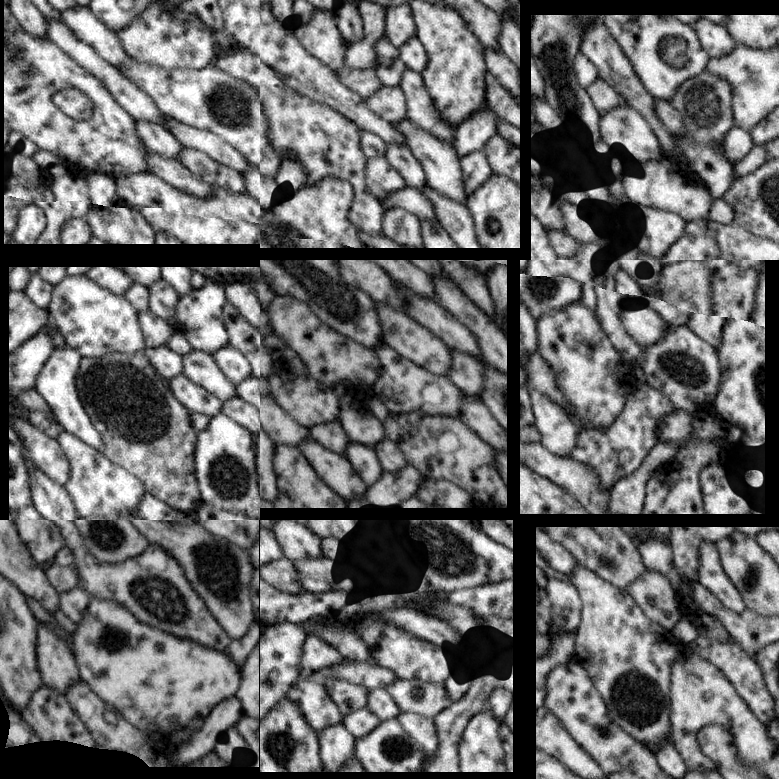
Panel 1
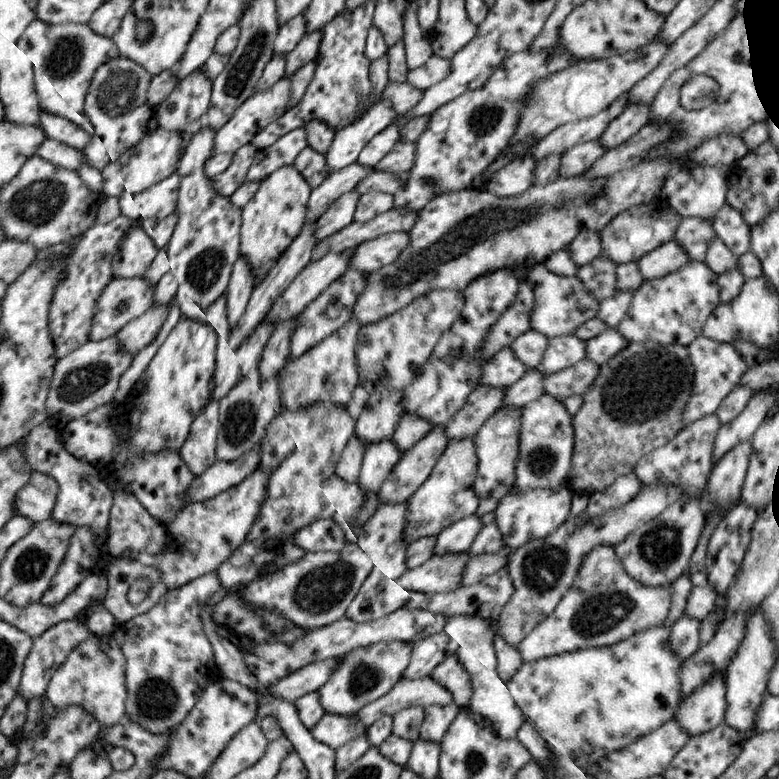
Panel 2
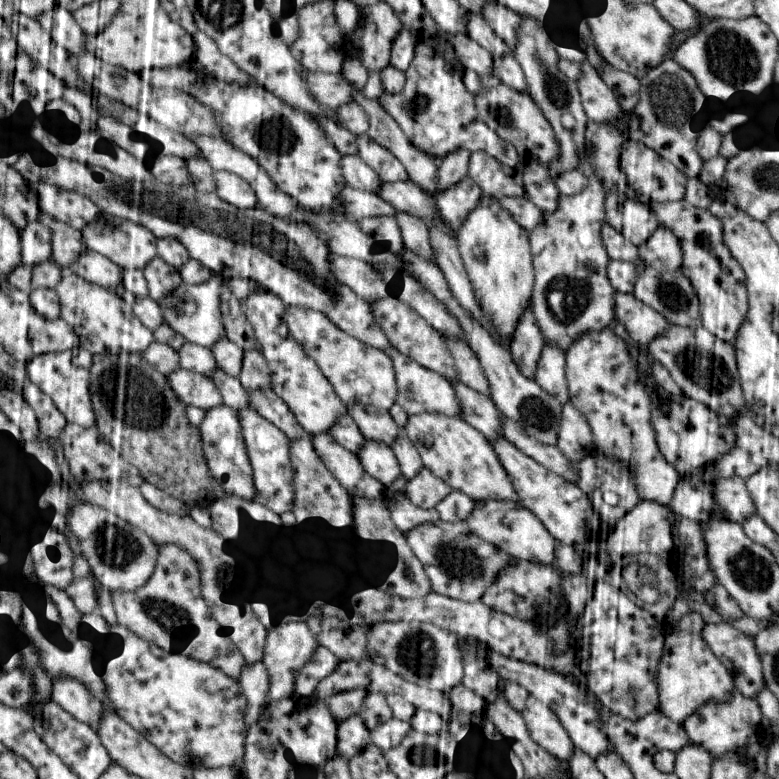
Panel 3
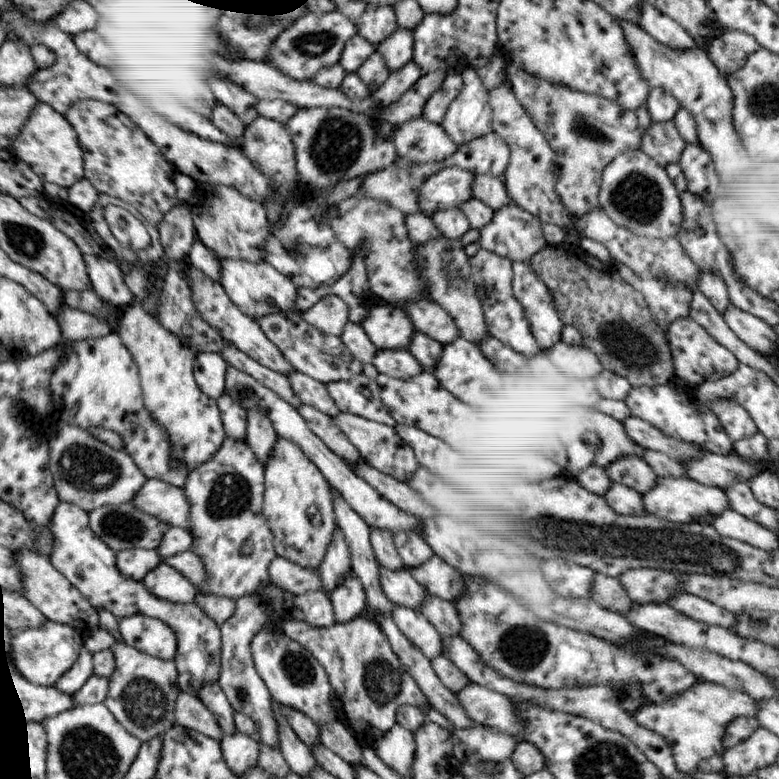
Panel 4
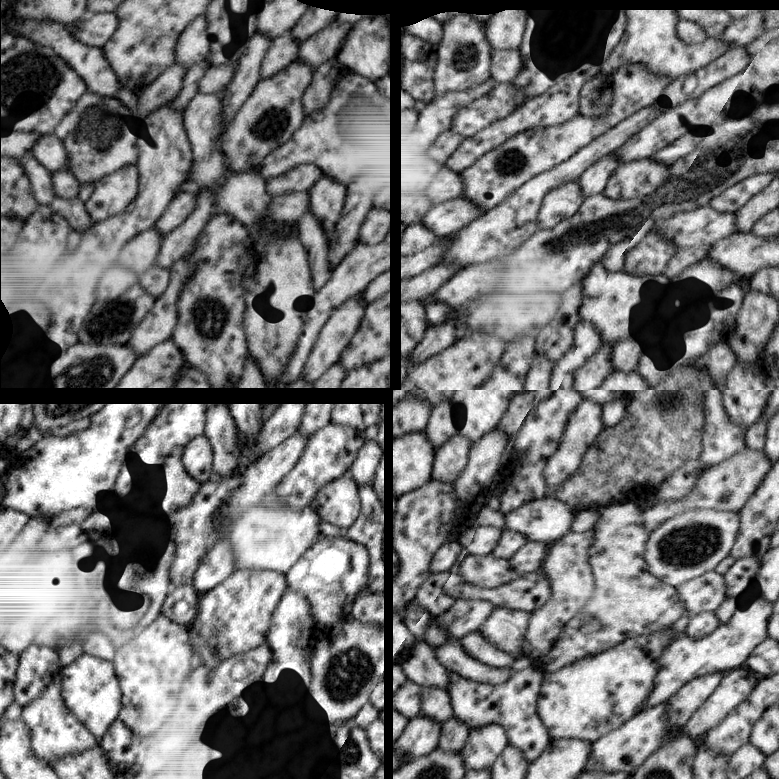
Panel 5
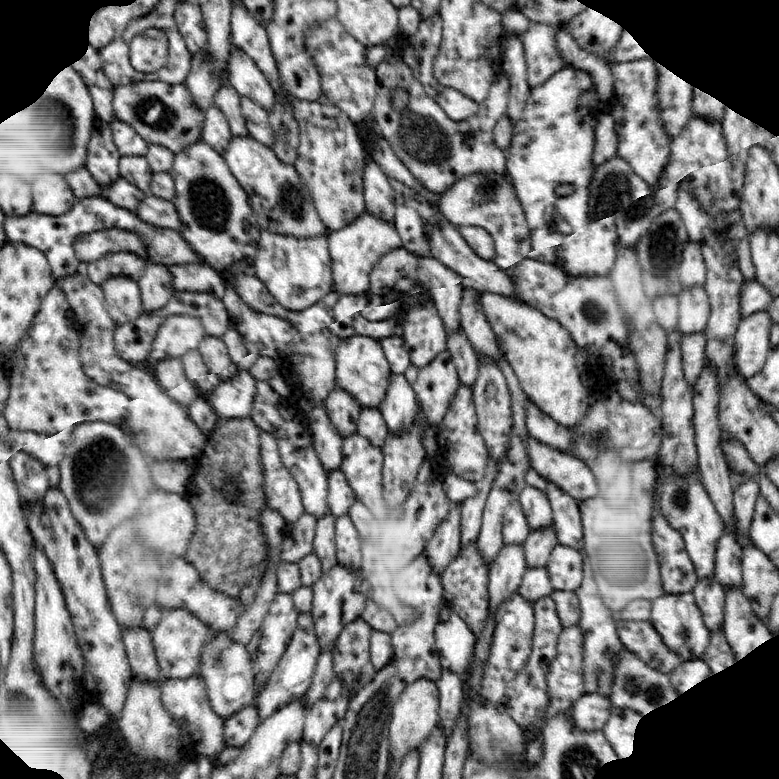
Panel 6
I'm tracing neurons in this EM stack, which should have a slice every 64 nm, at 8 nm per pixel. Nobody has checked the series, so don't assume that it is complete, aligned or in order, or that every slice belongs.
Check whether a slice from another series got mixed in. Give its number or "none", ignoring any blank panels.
none

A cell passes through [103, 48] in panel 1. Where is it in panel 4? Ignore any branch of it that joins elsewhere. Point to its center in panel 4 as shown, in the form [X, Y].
[773, 714]

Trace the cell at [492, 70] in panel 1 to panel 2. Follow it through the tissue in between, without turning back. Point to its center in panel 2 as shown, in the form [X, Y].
[307, 50]

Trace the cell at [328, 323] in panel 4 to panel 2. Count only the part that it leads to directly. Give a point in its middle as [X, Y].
[342, 503]

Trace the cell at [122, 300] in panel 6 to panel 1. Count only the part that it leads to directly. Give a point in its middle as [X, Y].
[273, 666]

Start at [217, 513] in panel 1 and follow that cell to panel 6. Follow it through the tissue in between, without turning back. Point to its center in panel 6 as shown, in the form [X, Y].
[230, 399]

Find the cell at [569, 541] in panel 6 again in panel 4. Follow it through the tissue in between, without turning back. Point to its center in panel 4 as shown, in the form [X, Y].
[356, 531]

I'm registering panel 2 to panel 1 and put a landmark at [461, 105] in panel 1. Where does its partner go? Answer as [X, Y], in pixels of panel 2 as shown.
[329, 98]

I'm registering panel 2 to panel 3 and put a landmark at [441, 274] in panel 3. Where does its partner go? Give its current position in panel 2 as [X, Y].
[320, 237]

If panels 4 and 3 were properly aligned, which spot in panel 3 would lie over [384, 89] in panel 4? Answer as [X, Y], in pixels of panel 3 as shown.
[368, 692]

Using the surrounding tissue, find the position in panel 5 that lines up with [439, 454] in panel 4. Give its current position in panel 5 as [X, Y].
[446, 331]

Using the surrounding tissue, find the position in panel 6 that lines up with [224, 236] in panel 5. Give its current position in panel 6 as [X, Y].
[639, 388]

